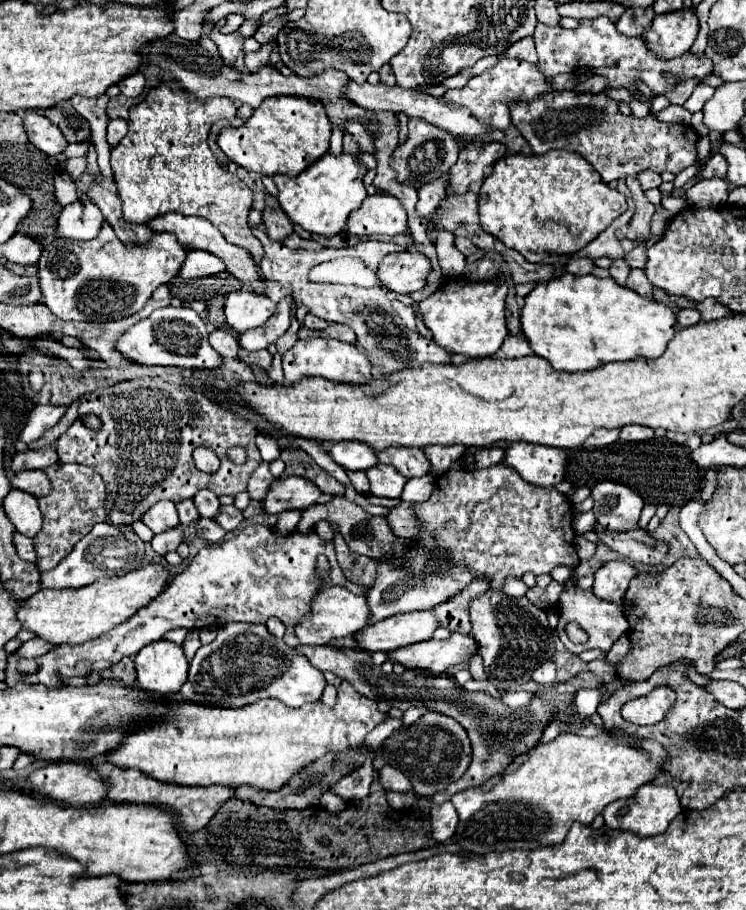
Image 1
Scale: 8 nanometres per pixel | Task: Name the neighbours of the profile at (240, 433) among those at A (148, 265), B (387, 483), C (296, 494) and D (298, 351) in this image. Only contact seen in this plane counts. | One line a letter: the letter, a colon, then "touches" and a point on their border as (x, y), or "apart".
A: apart
B: apart
C: apart
D: apart

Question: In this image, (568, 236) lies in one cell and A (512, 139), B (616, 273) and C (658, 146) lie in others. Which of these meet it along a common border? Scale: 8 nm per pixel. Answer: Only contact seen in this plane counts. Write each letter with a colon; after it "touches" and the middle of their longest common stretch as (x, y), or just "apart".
A: touches (520, 153)
B: apart
C: touches (581, 156)

